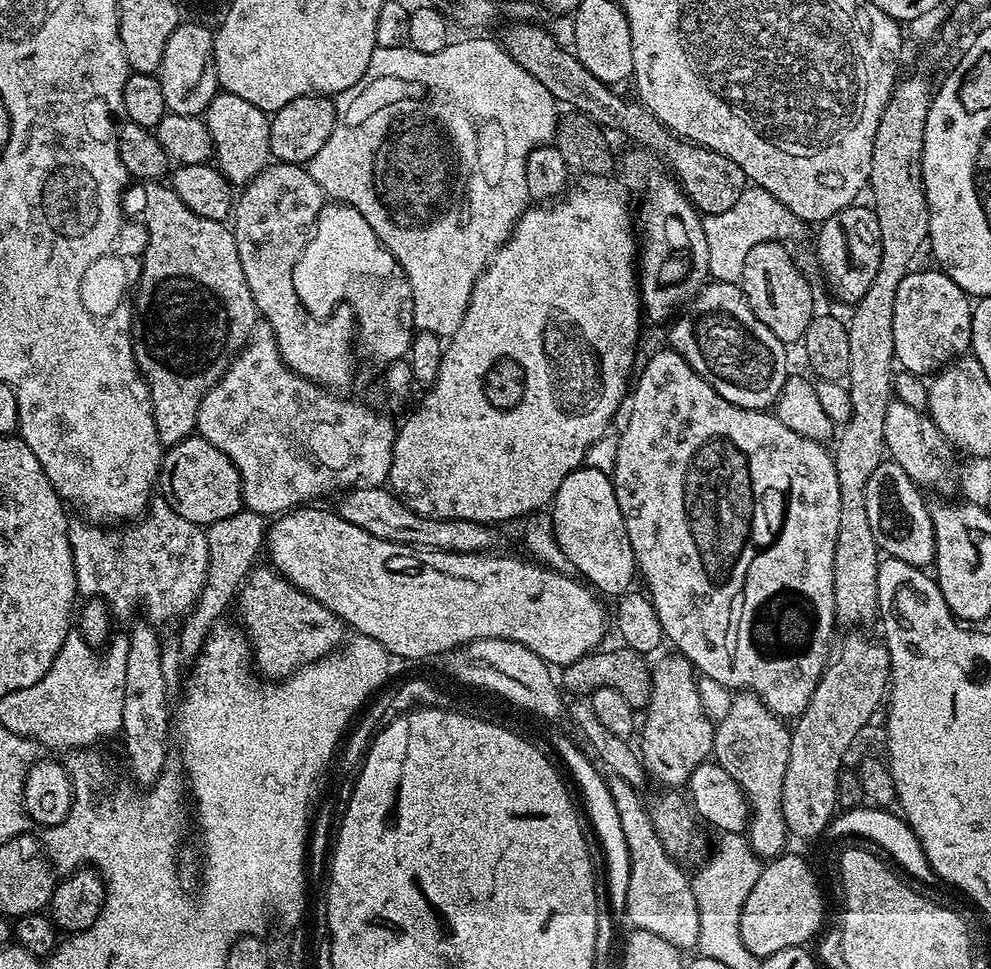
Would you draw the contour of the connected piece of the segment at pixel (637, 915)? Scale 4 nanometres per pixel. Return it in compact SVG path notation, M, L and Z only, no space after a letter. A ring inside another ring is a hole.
M612 776L608 785L614 798L614 807L618 809L618 819L622 821L622 830L626 837L626 846L630 849L630 886L626 890L626 906L624 912L632 923L633 929L650 930L650 934L658 934L658 938L666 938L675 948L690 950L696 948L698 938L698 904L694 898L694 890L689 873L684 873L679 863L672 859L658 838L658 830L654 830L651 811L640 801L637 789L630 782Z

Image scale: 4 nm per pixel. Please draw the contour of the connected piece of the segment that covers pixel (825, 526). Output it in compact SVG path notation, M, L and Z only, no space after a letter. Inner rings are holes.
M664 346L661 352L654 353L638 376L639 372L627 405L628 421L618 432L617 460L610 475L618 498L618 510L622 510L622 522L626 522L626 534L634 550L636 567L642 580L644 576L644 584L648 587L644 587L646 595L657 611L663 635L668 644L676 647L673 649L679 655L691 662L701 677L709 676L724 688L751 692L781 718L801 716L814 694L816 683L830 663L834 652L832 635L838 627L834 610L834 546L838 542L838 514L842 514L842 502L836 457L829 449L828 452L824 449L827 447L821 441L802 438L802 434L794 434L790 426L782 426L771 411L746 410L734 406L734 402L726 402L726 398L722 398L722 394L718 394L718 390L703 380L688 365L686 358L672 351L671 347Z

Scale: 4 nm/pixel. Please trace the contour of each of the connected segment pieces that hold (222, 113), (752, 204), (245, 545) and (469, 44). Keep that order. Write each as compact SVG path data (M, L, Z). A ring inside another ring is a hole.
M220 90L204 111L202 119L212 139L214 163L220 175L229 184L233 186L249 184L262 169L268 167L272 155L269 113L246 102L246 98L238 98L238 94Z
M748 186L738 202L734 202L730 210L713 216L703 217L706 230L706 246L710 249L710 266L708 275L713 281L722 284L739 284L742 278L742 266L746 266L746 258L754 246L762 246L762 242L779 240L804 240L808 236L809 221L798 218L774 194L755 186Z
M245 508L240 509L236 515L210 524L205 529L208 552L206 582L203 584L194 608L181 621L182 628L178 638L178 648L186 662L196 658L205 644L205 638L219 623L218 618L227 607L228 609L231 607L239 587L254 566L254 558L259 550L261 553L263 549L267 529L267 519L260 512Z
M495 39L460 40L457 44L456 41L449 42L445 48L438 50L438 54L422 54L410 47L376 47L366 74L362 74L362 78L354 86L339 93L334 103L336 125L330 138L326 138L326 146L322 146L322 150L318 150L318 154L314 154L314 158L306 166L308 173L312 175L314 182L318 182L329 201L350 205L354 210L358 210L358 214L362 214L362 218L366 218L366 222L370 222L370 230L374 230L374 234L378 234L378 238L384 243L385 253L394 259L403 279L408 279L406 288L412 296L411 323L419 331L429 332L441 338L451 338L466 314L474 282L482 275L485 266L492 261L493 254L508 241L514 226L520 221L520 215L529 207L526 162L532 151L555 137L558 129L558 103L546 87L518 65Z

